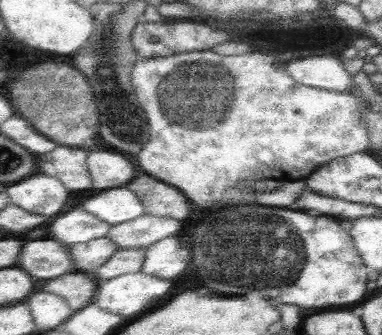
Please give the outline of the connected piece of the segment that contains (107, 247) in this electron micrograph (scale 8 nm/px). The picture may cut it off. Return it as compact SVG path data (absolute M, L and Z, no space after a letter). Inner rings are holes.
M101 237L84 243L72 244L67 249L75 271L91 275L112 254L115 254L118 248L109 238Z

